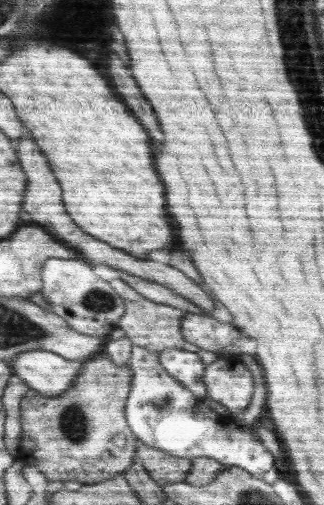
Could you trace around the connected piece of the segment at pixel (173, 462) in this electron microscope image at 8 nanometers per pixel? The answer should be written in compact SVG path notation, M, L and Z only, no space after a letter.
M145 444L136 448L135 457L150 478L160 485L186 481L188 471L192 468L192 460L189 458L175 457Z

